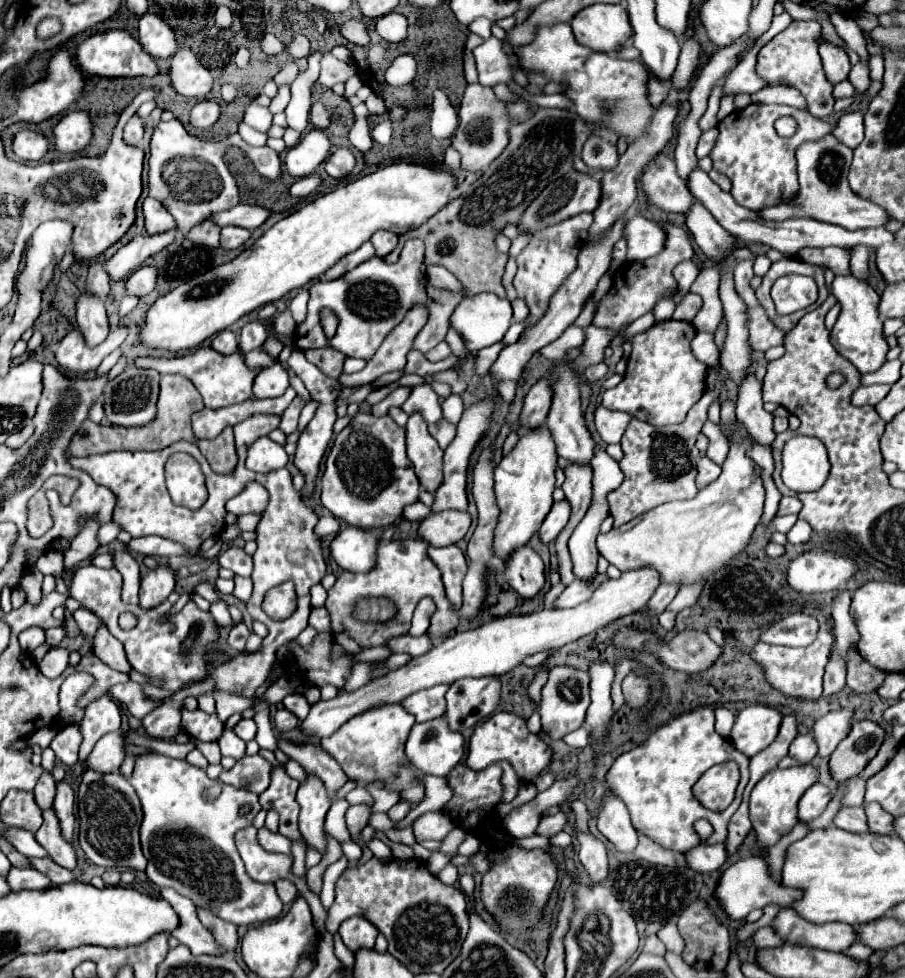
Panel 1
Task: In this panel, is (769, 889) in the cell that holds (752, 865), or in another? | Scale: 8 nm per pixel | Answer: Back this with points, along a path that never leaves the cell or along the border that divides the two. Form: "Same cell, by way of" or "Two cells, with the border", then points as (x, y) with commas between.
Same cell, by way of (760, 878)

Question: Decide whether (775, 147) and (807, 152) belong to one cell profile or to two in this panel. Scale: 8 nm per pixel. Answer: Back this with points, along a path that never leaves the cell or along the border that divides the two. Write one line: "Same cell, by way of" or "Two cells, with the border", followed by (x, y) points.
Two cells, with the border (759, 211), (763, 208), (786, 203), (797, 195), (800, 188), (795, 158), (797, 148), (807, 140), (823, 139), (827, 134), (832, 133)

